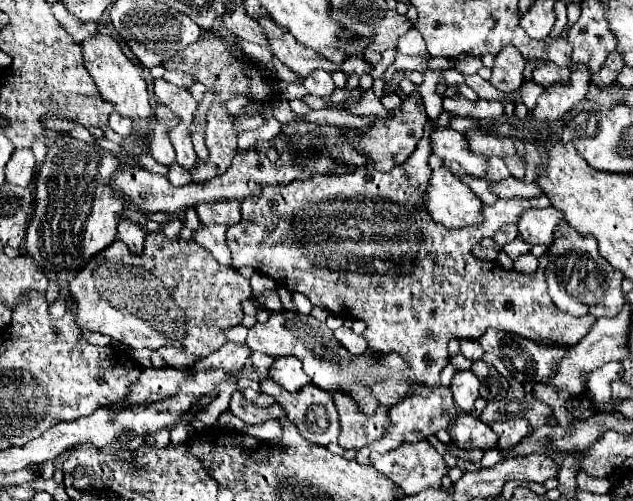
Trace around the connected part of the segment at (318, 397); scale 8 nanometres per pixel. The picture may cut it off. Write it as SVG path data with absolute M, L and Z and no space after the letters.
M270 377L260 381L260 389L268 395L272 395L276 399L276 403L280 407L286 409L288 419L298 427L298 431L302 435L306 435L306 439L310 439L310 443L318 443L322 447L326 447L328 443L336 441L340 435L340 421L338 421L338 411L334 407L334 399L330 393L314 387L312 383L308 383L306 387L302 387L296 393L288 393L284 387L280 387L278 383L274 383Z

